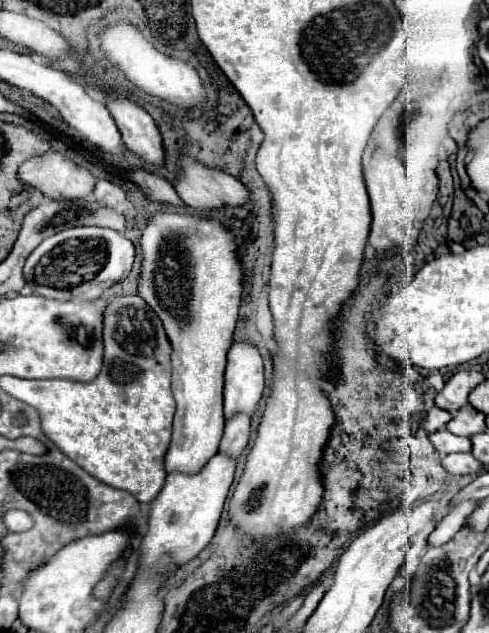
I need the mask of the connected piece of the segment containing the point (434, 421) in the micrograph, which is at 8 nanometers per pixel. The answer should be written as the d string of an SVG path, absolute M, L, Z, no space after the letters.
M433 406L433 408L427 412L427 416L425 416L423 428L425 428L427 432L439 432L439 430L443 430L443 428L447 426L447 422L449 422L451 418L453 418L453 416L451 416L449 412Z

